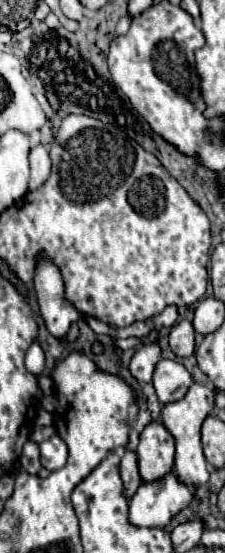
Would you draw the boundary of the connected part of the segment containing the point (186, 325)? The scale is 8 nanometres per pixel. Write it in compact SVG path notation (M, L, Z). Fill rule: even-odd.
M179 321L169 335L169 345L171 351L183 359L183 357L191 357L193 349L195 349L195 329L189 321Z

